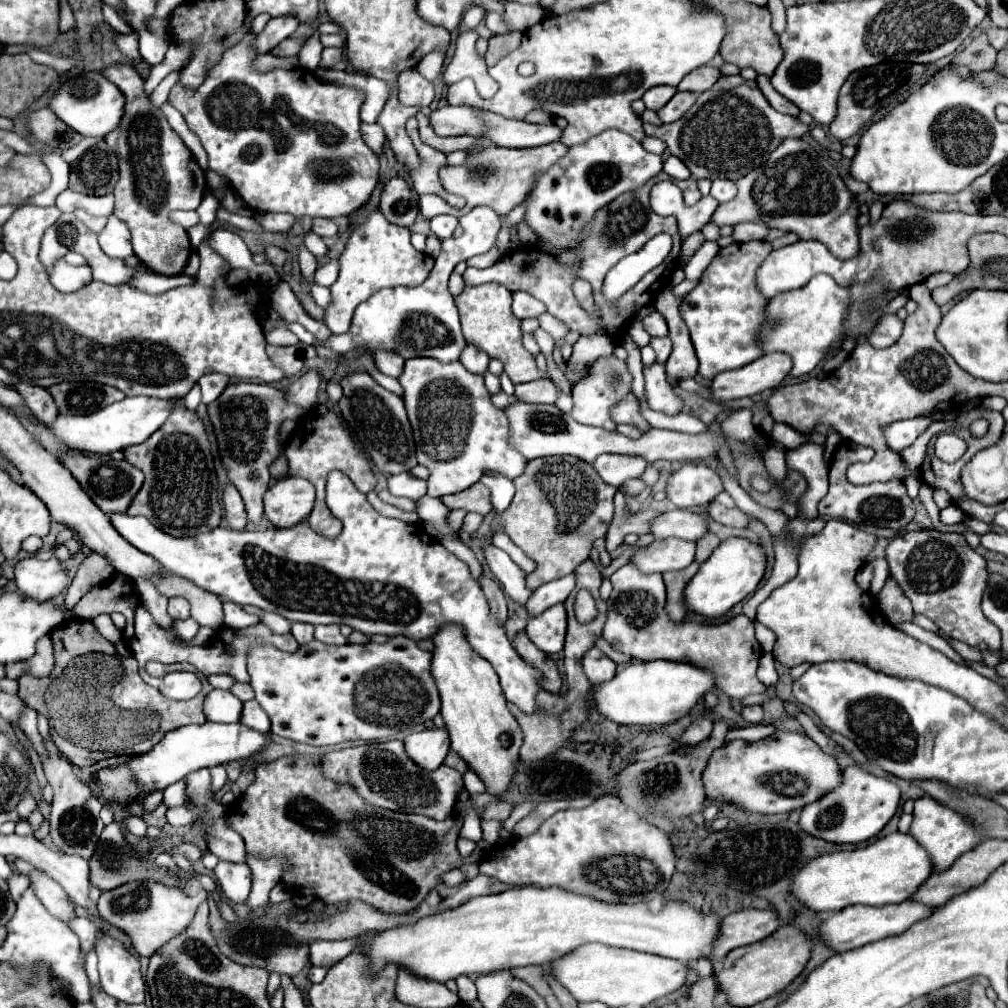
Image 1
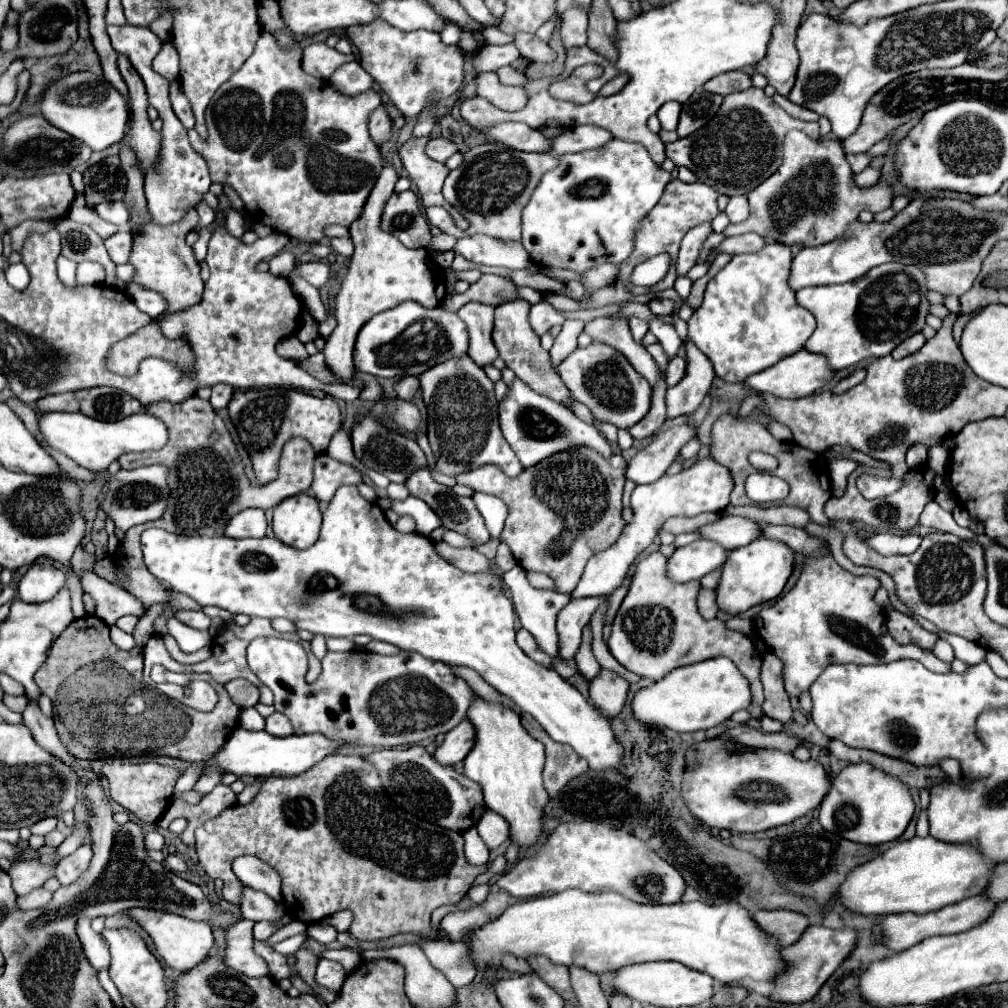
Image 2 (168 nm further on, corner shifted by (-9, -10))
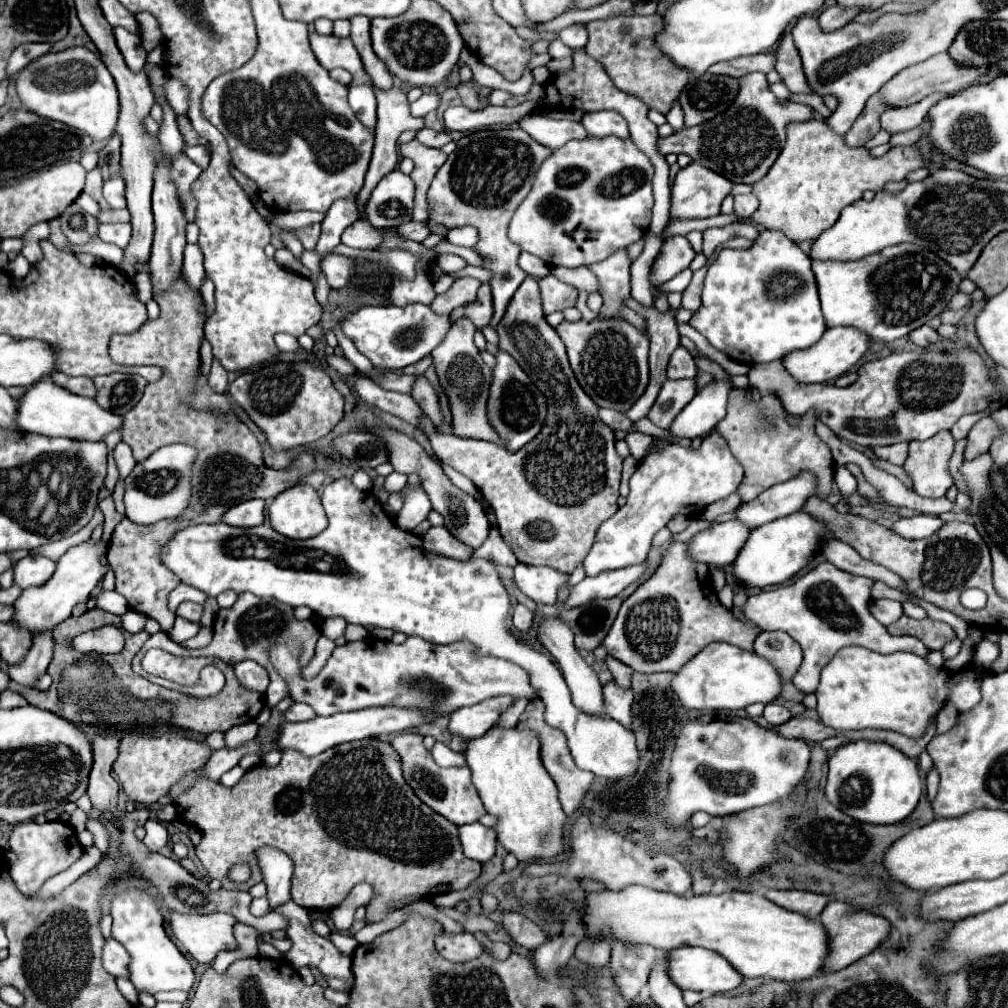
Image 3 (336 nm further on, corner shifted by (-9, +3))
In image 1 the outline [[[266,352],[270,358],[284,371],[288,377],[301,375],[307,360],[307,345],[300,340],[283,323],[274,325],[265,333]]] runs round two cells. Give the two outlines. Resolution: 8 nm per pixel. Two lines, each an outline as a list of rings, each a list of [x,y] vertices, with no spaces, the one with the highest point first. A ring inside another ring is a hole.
[[[283,323],[274,325],[268,333],[265,333],[265,341],[268,345],[276,347],[295,346],[300,340]]]
[[[298,343],[295,346],[276,347],[274,345],[266,346],[266,352],[270,358],[284,371],[288,377],[301,375],[305,360],[307,360],[307,345]]]

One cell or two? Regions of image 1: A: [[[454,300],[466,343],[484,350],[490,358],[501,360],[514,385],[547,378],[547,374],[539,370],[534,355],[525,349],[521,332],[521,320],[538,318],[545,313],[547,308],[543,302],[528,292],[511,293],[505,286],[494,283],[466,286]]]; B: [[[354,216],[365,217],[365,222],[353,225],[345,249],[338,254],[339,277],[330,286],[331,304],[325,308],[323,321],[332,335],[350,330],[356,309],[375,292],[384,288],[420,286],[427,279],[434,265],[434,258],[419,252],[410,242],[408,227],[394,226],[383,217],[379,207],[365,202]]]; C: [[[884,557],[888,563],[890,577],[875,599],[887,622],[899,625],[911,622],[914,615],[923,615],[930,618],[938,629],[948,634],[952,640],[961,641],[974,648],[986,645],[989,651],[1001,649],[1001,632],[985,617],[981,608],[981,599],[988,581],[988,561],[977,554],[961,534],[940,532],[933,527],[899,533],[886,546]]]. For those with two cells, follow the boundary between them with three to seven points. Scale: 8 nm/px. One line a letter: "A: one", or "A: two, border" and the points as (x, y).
A: two, border (512, 293), (511, 310), (521, 319)
B: one
C: two, border (889, 577), (894, 579), (902, 593), (909, 600), (914, 614)

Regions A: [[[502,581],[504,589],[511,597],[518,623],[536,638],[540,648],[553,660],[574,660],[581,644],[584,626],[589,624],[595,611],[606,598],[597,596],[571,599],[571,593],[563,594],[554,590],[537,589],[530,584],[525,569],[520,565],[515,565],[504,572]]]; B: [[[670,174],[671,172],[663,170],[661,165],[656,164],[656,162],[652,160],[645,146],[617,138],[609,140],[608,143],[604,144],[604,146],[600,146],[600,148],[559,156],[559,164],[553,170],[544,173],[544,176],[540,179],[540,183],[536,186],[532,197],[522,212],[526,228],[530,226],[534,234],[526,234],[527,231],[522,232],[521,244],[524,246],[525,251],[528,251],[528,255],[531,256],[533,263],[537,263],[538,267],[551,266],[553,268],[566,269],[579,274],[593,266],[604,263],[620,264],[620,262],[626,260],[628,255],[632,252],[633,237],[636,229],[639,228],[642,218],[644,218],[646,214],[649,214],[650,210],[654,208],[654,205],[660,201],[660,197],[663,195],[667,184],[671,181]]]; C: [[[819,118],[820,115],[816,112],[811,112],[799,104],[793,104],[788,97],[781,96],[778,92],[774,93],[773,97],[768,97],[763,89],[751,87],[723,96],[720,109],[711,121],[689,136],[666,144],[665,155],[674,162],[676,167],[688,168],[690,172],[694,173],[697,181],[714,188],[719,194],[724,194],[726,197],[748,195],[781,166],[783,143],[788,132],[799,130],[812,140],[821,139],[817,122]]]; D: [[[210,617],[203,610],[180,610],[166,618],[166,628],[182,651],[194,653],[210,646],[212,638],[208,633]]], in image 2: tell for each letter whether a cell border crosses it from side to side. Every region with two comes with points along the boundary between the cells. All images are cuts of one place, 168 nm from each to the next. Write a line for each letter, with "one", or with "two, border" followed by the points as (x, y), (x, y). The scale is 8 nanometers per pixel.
A: two, border (570, 598), (556, 617), (555, 629), (558, 636), (556, 654), (559, 658)
B: one
C: two, border (773, 97), (772, 99), (793, 117), (804, 121), (816, 122)
D: two, border (173, 614), (180, 622), (196, 629), (207, 631)

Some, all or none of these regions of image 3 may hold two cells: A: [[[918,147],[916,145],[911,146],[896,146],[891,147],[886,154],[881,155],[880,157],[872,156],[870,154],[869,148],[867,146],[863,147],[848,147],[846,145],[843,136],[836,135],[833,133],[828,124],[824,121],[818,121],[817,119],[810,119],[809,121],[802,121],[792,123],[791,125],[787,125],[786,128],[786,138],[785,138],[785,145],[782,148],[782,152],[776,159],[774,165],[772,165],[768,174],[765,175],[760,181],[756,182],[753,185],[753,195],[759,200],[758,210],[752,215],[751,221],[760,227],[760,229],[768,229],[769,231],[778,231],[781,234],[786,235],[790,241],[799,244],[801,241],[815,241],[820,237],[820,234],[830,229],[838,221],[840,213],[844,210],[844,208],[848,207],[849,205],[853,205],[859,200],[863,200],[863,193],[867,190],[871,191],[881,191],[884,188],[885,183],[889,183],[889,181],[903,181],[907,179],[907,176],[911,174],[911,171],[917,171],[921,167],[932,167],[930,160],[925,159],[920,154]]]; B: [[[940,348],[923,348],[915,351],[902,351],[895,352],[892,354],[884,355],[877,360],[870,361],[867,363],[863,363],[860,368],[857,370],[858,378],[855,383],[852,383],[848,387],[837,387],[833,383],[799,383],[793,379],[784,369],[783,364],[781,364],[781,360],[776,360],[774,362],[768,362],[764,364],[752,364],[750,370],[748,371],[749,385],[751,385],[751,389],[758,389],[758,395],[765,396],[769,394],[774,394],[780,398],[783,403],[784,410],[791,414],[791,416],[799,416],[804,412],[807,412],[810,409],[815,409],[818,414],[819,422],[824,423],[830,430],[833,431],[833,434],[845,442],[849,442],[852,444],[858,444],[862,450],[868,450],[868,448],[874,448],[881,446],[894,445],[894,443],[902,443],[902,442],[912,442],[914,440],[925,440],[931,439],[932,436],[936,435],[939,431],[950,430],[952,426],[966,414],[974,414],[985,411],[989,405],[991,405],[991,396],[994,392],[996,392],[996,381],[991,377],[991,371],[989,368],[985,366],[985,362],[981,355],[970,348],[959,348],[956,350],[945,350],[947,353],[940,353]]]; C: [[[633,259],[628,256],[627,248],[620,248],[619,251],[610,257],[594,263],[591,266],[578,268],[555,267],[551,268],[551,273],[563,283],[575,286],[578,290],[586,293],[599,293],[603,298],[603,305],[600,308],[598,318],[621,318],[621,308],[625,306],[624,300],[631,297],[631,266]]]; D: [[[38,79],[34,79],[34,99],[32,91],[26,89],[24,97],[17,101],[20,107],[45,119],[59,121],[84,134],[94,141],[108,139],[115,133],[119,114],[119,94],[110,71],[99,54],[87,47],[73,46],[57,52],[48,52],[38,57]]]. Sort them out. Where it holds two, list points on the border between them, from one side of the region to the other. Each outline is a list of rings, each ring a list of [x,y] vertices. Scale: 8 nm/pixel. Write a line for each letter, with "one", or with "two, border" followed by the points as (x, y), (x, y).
A: one
B: one
C: two, border (589, 266), (598, 279), (601, 293)
D: one

